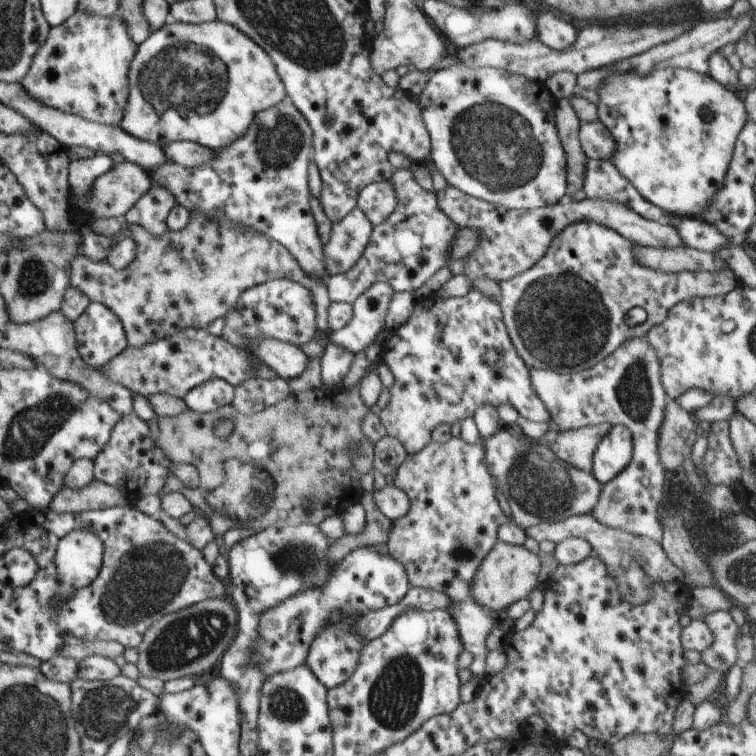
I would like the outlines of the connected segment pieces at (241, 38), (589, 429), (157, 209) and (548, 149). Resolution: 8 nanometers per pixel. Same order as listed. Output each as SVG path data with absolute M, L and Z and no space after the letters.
M218 18L200 24L169 20L137 45L128 78L129 99L118 126L134 138L160 146L192 141L215 151L229 147L247 133L258 113L276 106L287 96L270 55L237 26Z
M604 423L598 426L585 426L581 429L559 430L556 440L550 444L550 447L560 460L592 473L595 450L611 428L612 424Z
M154 181L148 192L135 202L121 220L125 227L138 225L148 229L153 235L159 235L168 229L167 216L176 205L177 198L171 189Z
M456 63L449 68L441 69L433 74L426 84L420 96L415 98L422 111L422 118L425 122L431 140L431 159L436 169L447 183L454 188L470 196L486 200L495 205L505 206L507 209L532 210L555 205L567 196L567 156L563 149L557 124L555 121L556 99L542 81L533 81L521 74L509 73L507 70L500 70L496 67L480 67L471 69L464 63Z

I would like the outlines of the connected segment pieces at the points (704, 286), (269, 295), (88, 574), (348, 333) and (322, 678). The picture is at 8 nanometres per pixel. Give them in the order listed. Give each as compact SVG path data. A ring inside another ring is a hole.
M577 222L573 225L567 226L562 229L562 233L558 233L554 240L551 242L549 249L545 252L545 255L536 263L532 268L528 269L524 273L518 274L516 277L512 277L508 281L502 281L499 285L501 288L501 297L499 298L499 305L503 312L503 321L506 325L508 334L510 335L512 344L515 346L520 358L526 363L526 366L537 369L550 369L558 371L559 373L573 373L581 370L589 369L598 361L604 360L609 354L613 352L624 342L633 339L634 337L645 337L650 330L656 325L659 325L666 317L669 316L669 310L674 305L678 305L682 301L690 301L691 299L703 297L719 297L728 294L731 290L735 290L738 286L738 280L736 274L730 267L724 267L717 271L682 271L679 273L667 273L664 271L655 271L651 268L642 266L633 255L634 243L626 240L618 232L608 228L604 225L599 225L595 222ZM638 306L638 308L644 308L648 314L648 318L641 325L637 325L634 328L629 328L624 322L624 316L626 316L628 310Z
M272 279L246 289L236 301L234 308L224 317L225 328L221 337L254 356L247 345L248 339L276 339L299 347L310 342L316 336L316 303L312 291L290 279Z
M76 529L58 540L56 547L53 561L57 565L60 596L62 599L70 599L70 594L74 590L86 589L93 584L93 580L99 575L103 563L103 540L90 529Z
M387 282L374 283L353 302L350 322L343 329L329 332L330 341L353 353L364 352L385 329L385 314L394 292Z
M362 613L346 615L339 621L324 625L317 632L309 648L305 664L315 674L315 677L327 688L335 689L344 684L353 674L361 660L362 649L365 648L365 638L355 631L357 622L364 616Z

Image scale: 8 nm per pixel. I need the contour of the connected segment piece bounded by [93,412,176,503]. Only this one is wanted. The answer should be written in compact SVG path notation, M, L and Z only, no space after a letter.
M132 412L114 425L111 437L93 460L93 476L124 491L128 500L134 503L145 493L159 494L175 466L152 438L148 423Z

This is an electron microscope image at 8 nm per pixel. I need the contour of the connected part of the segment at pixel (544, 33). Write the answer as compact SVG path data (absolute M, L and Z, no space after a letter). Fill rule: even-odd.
M538 12L537 36L539 41L557 51L569 49L577 40L574 24L560 20L552 12Z

